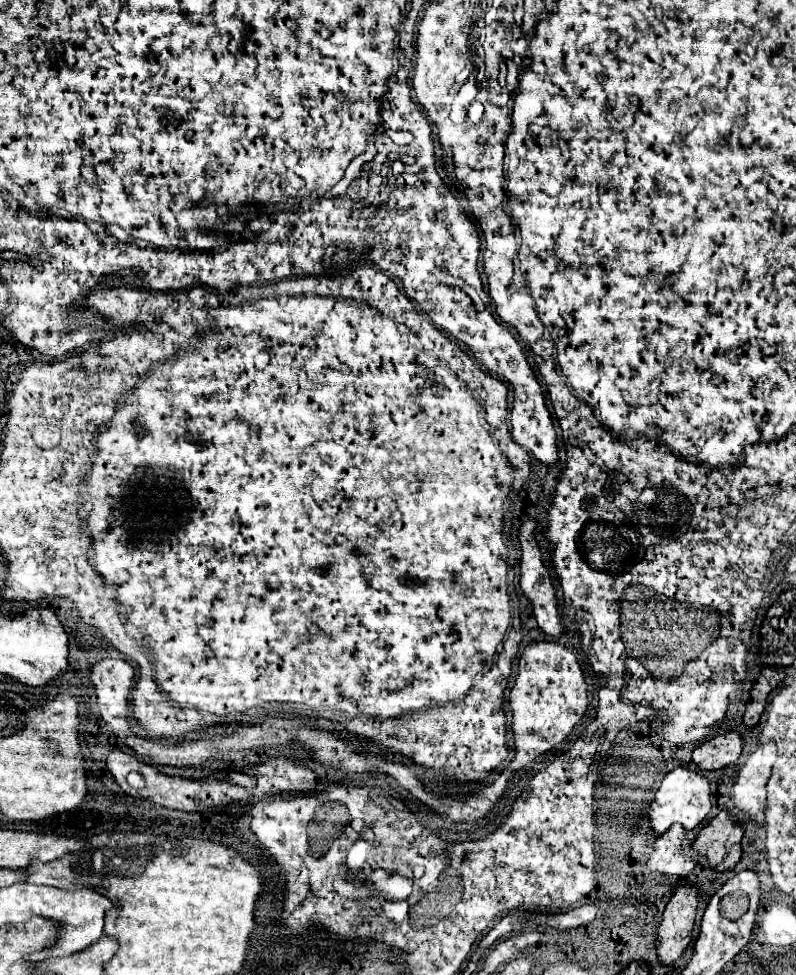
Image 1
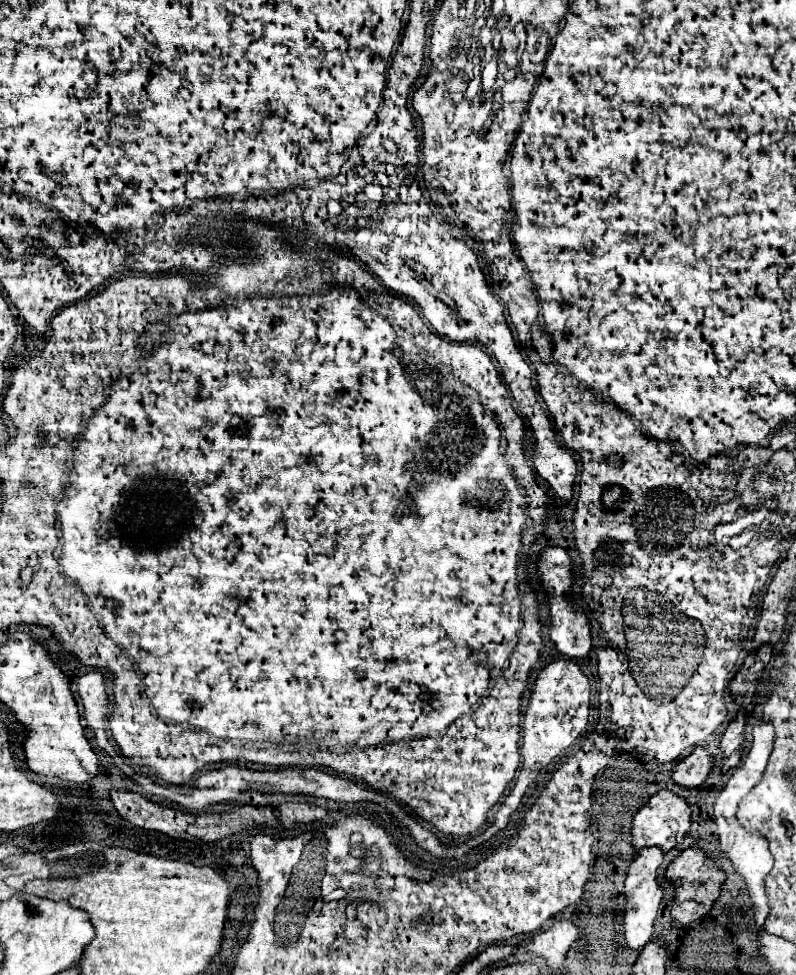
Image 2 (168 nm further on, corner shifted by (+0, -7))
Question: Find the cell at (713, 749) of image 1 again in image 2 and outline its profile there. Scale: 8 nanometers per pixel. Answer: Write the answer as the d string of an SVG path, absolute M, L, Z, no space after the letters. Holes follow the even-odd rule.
M696 748L690 756L682 758L674 766L672 780L674 780L674 784L684 786L684 788L696 788L706 780L710 770L712 770L710 754L704 748Z

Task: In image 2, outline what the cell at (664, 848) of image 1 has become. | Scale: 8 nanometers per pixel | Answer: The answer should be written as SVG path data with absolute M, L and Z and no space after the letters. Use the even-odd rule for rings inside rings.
M644 848L636 854L632 860L626 880L624 880L624 904L622 904L622 926L624 926L624 938L626 946L632 950L642 950L644 944L650 942L652 932L654 932L654 918L656 918L656 908L660 906L662 900L662 886L656 880L656 870L660 862L664 860L664 852L660 848Z

